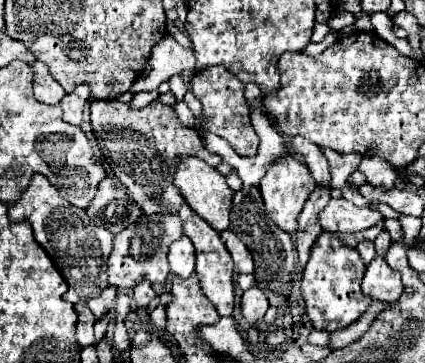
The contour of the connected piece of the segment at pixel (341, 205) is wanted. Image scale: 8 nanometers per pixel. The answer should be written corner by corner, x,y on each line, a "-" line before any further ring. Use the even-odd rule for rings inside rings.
332,199
320,213
318,225
330,233
358,233
366,231
382,219
380,211
370,207
356,207
346,199

